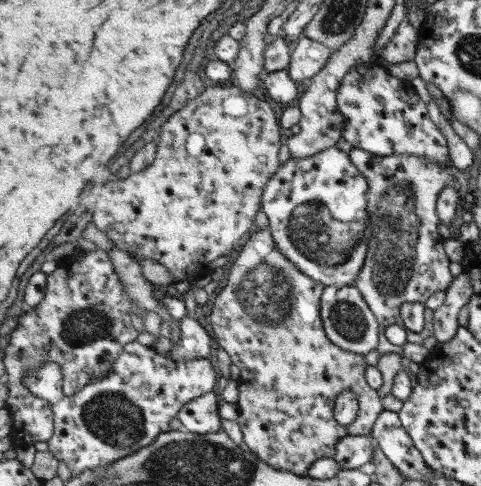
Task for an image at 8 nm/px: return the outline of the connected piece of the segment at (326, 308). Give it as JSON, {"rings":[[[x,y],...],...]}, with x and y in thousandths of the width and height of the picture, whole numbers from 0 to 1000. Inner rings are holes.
{"rings":[[[740,584],[721,591],[676,591],[667,609],[667,648],[680,689],[713,720],[761,730],[782,722],[790,700],[790,665]]]}

